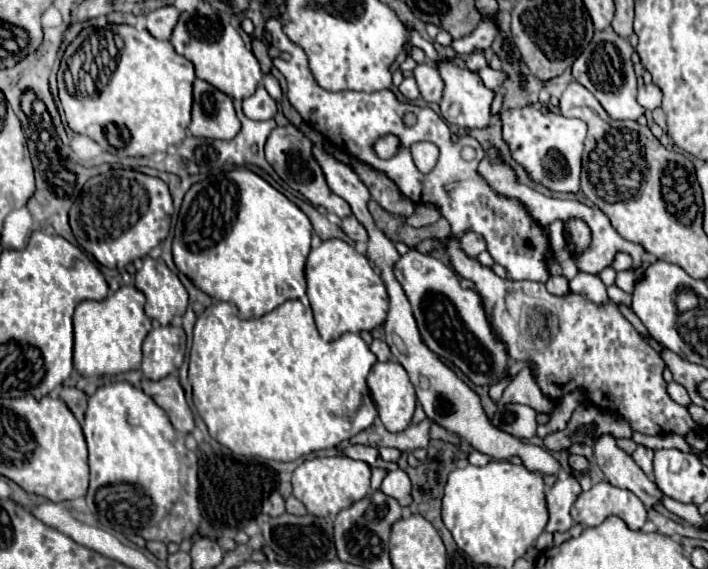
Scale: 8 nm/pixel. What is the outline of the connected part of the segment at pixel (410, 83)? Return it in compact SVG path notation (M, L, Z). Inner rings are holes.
M404 78L404 82L402 82L398 88L400 88L400 92L404 94L404 98L410 100L410 102L414 102L414 100L418 98L418 94L420 94L414 78Z

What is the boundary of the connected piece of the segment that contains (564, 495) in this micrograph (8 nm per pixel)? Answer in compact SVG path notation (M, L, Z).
M560 476L552 488L546 492L546 502L548 502L548 532L566 532L572 528L572 516L570 508L576 502L578 494L582 492L576 476Z

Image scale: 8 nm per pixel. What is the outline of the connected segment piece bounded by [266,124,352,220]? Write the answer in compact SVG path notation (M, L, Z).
M278 126L270 132L266 140L266 160L270 166L276 170L276 174L294 190L298 190L302 196L306 196L314 206L324 206L328 212L336 214L338 218L348 218L352 216L352 210L346 200L342 200L338 194L334 194L324 178L324 172L320 170L318 162L312 158L312 142L306 138L296 126Z

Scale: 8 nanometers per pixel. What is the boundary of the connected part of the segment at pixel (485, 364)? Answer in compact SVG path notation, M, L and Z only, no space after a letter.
M412 248L394 264L394 274L412 304L420 336L430 352L462 370L474 386L494 386L506 376L510 368L506 342L492 328L480 294L464 290L452 268Z

